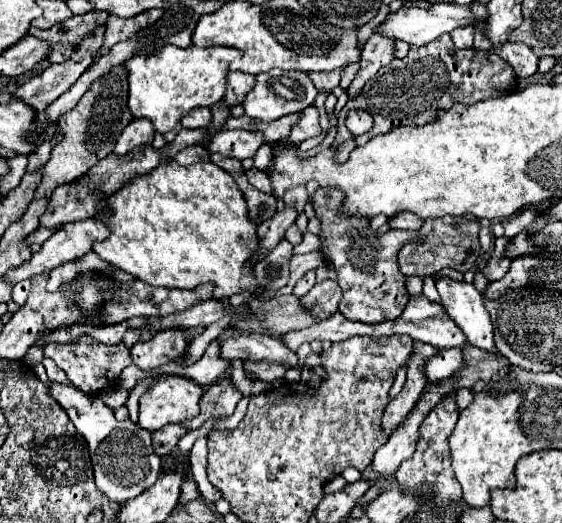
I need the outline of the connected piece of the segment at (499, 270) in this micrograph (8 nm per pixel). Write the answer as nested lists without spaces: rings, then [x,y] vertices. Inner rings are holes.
[[[495,238],[494,240],[494,254],[492,254],[492,260],[488,262],[488,266],[484,268],[484,276],[488,280],[500,280],[508,268],[510,268],[510,260],[504,258],[504,250],[506,250],[506,244],[508,244],[508,238]]]

